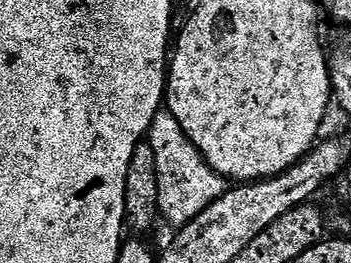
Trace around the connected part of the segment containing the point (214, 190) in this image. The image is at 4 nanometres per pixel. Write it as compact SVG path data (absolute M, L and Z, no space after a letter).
M162 112L155 116L147 141L155 152L158 168L158 208L160 217L166 218L173 228L186 226L203 208L207 208L227 189L226 179L205 163L205 157L191 144L187 135L179 128L175 116Z

